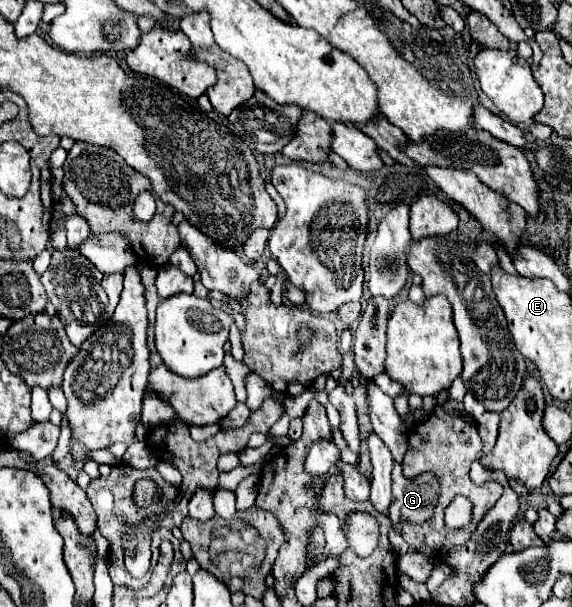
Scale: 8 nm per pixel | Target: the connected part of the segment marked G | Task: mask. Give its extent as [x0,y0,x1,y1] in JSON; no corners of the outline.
[390,465,438,523]

